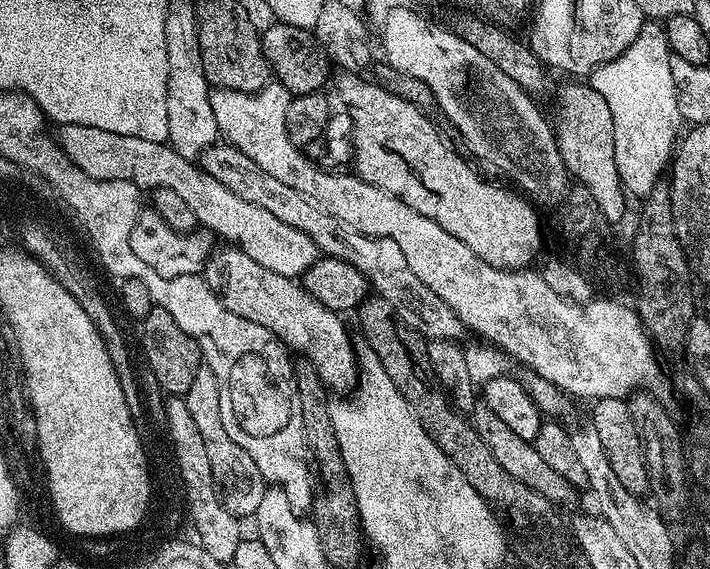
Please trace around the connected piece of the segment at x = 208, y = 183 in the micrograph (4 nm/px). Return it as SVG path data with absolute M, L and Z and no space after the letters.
M65 124L59 131L60 149L88 176L93 176L95 180L128 180L141 190L169 187L182 198L187 211L196 216L197 225L203 226L219 239L221 236L229 240L229 245L238 246L268 270L300 278L318 259L316 244L306 238L302 230L294 230L294 226L286 226L286 222L274 218L270 210L262 210L262 206L254 206L254 202L238 198L234 190L222 186L222 182L215 180L203 167L182 158L182 154L175 152L167 142L159 144L150 142L148 138L130 138L98 130L94 126L77 124Z

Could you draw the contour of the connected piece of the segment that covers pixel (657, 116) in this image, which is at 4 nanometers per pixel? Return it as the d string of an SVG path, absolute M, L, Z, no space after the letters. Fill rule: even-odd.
M646 20L637 38L618 58L590 74L592 88L601 94L613 119L614 162L619 178L625 191L634 198L645 198L663 177L680 136L682 121L670 73L670 56L663 25Z

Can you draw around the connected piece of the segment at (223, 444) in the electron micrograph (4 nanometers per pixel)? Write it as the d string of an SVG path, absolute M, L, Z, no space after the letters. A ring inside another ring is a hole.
M201 366L198 374L194 374L194 382L190 382L190 390L183 397L198 431L202 434L202 442L206 442L206 454L210 457L210 470L214 474L216 489L220 492L222 502L230 514L237 518L255 517L258 506L266 489L266 482L254 466L254 460L230 434L226 434L226 426L222 426L222 406L218 406L218 382L214 374L206 366Z

